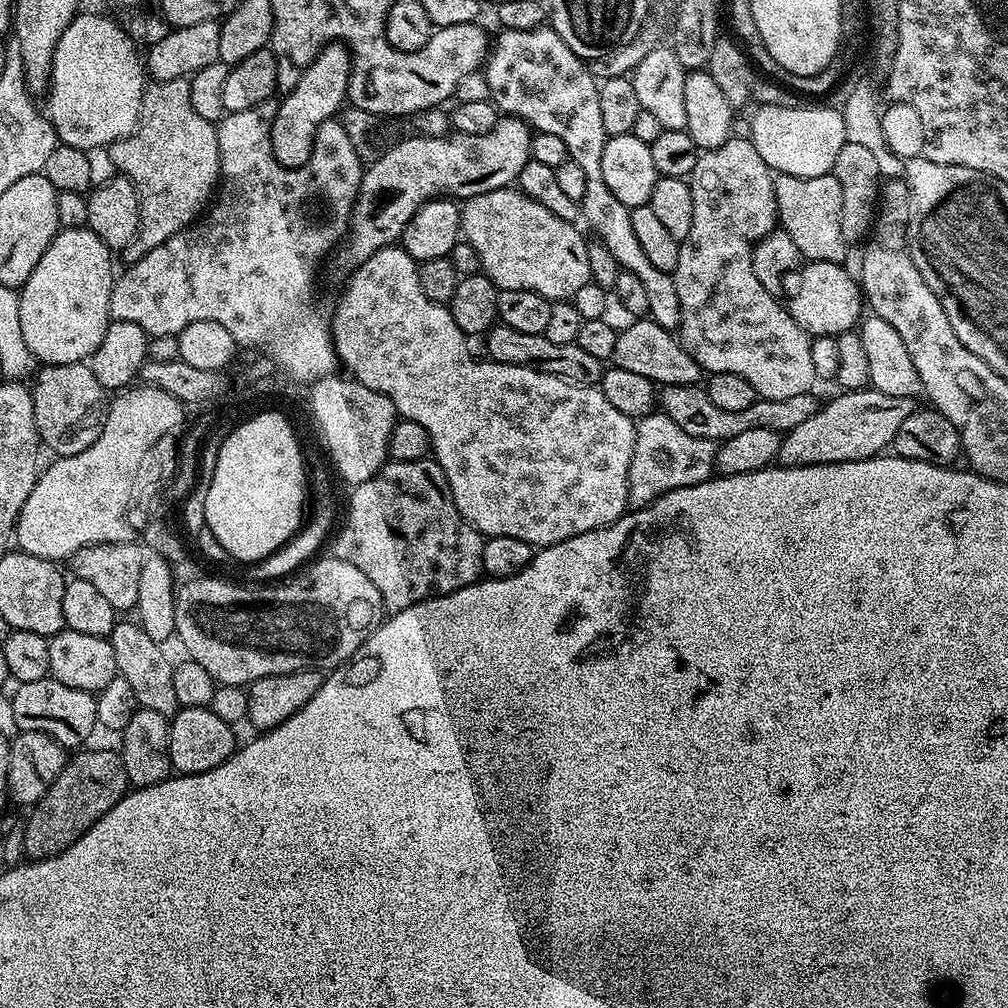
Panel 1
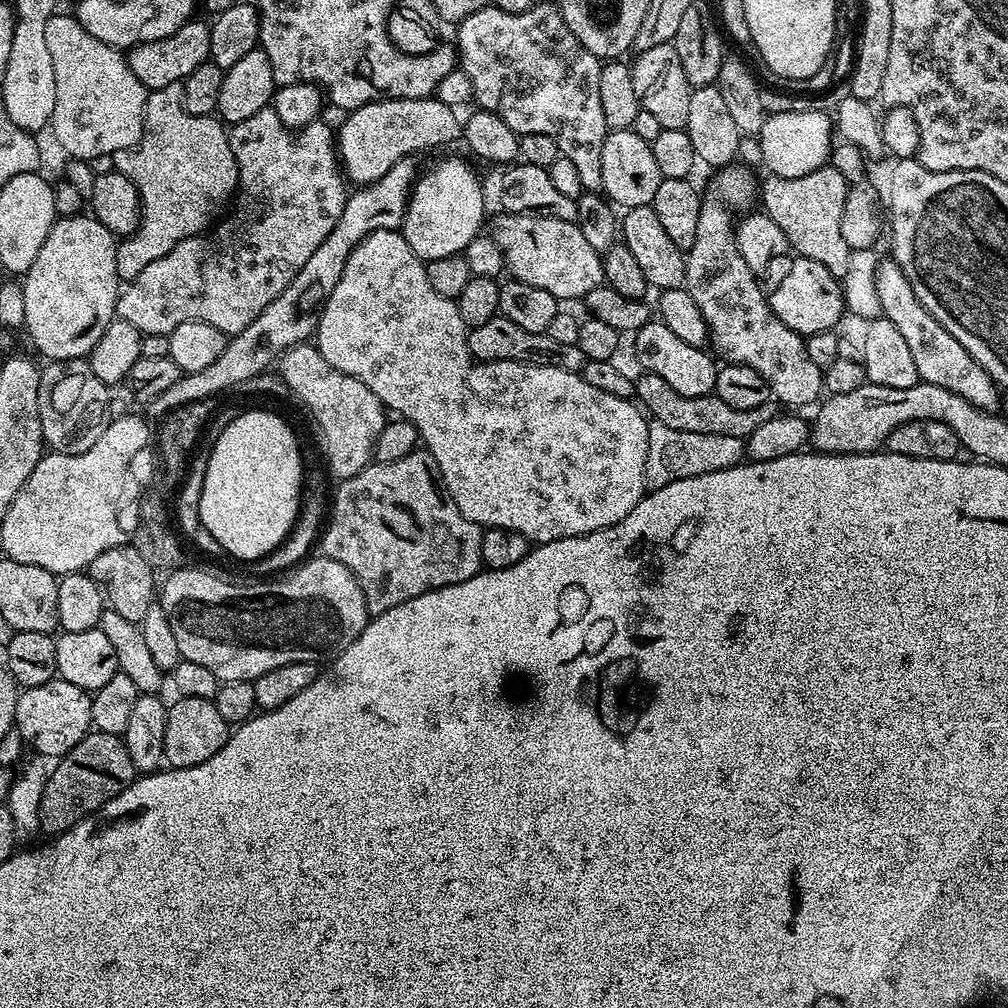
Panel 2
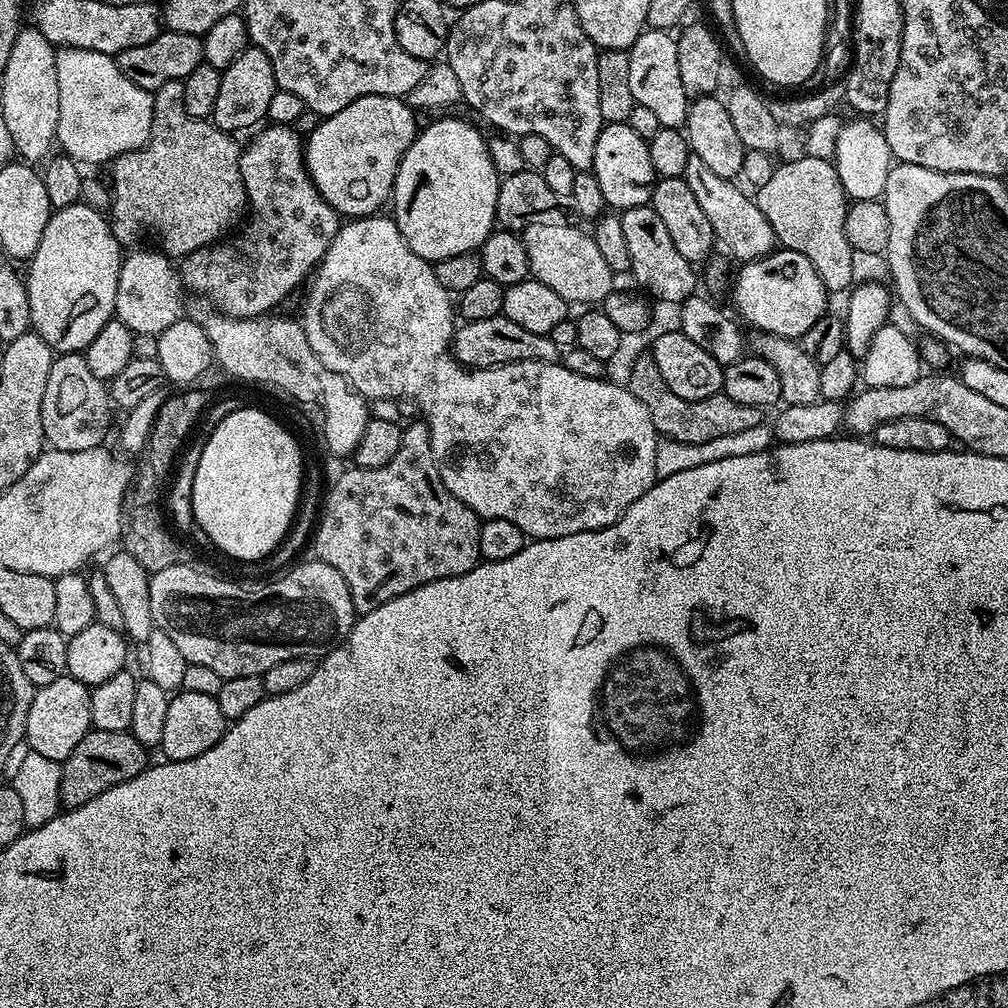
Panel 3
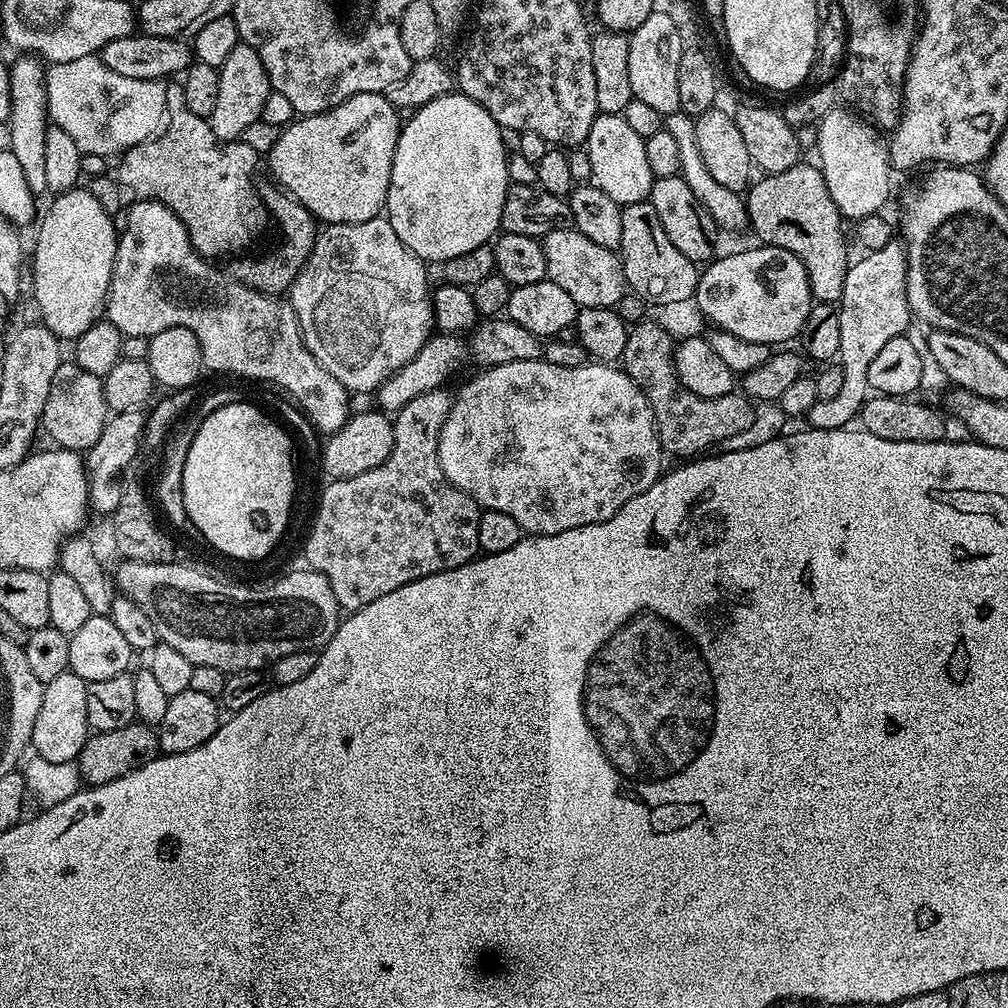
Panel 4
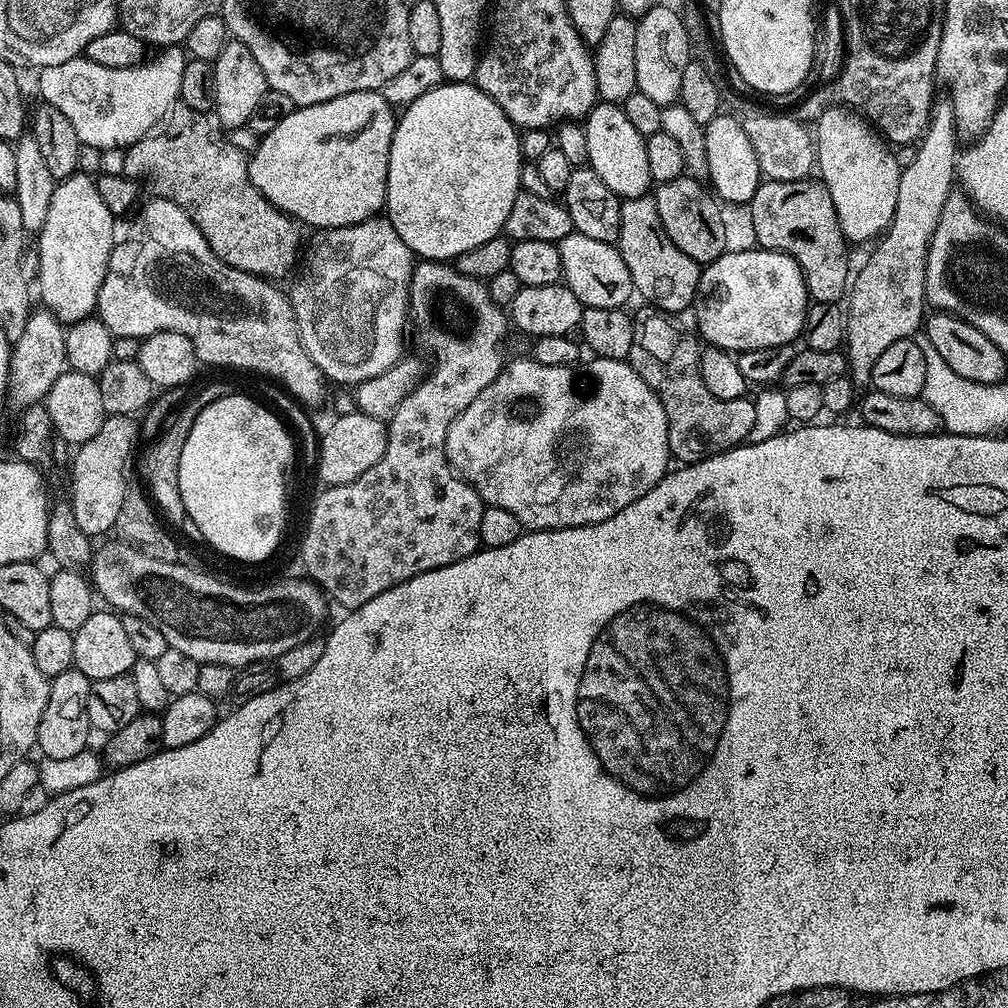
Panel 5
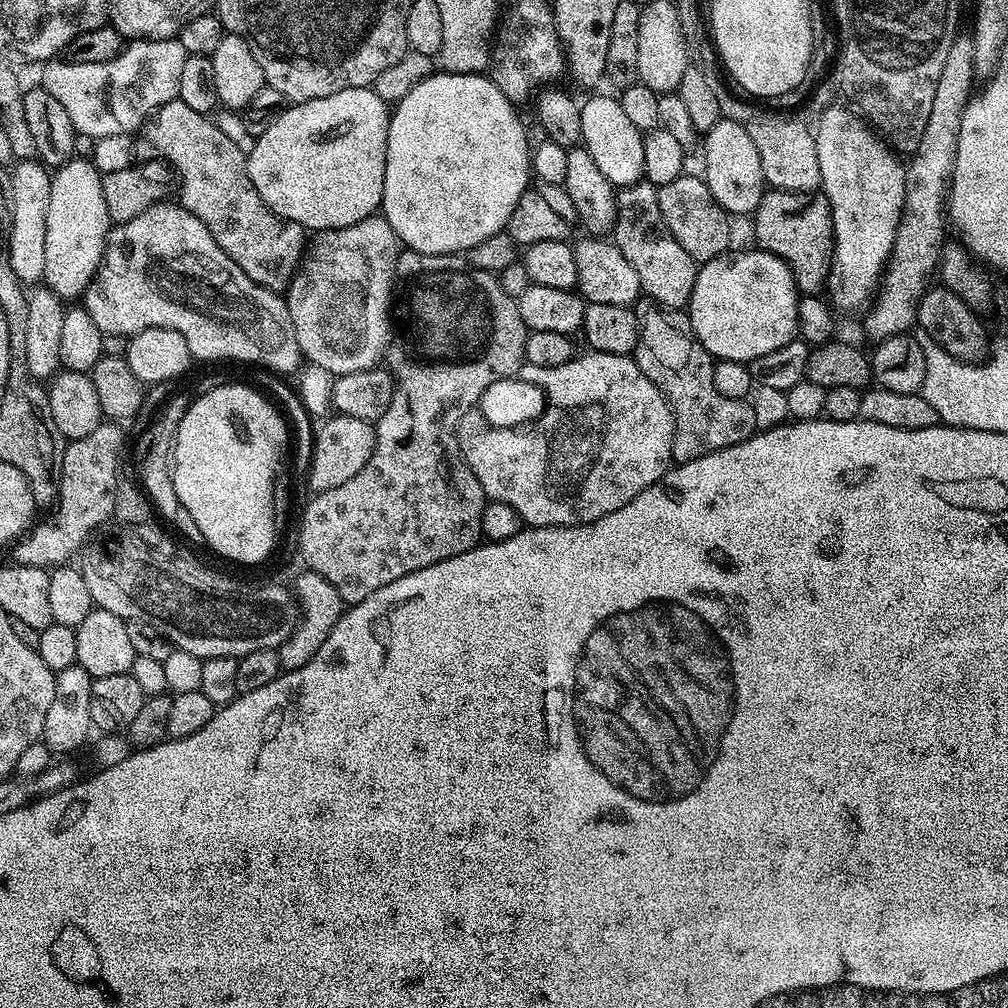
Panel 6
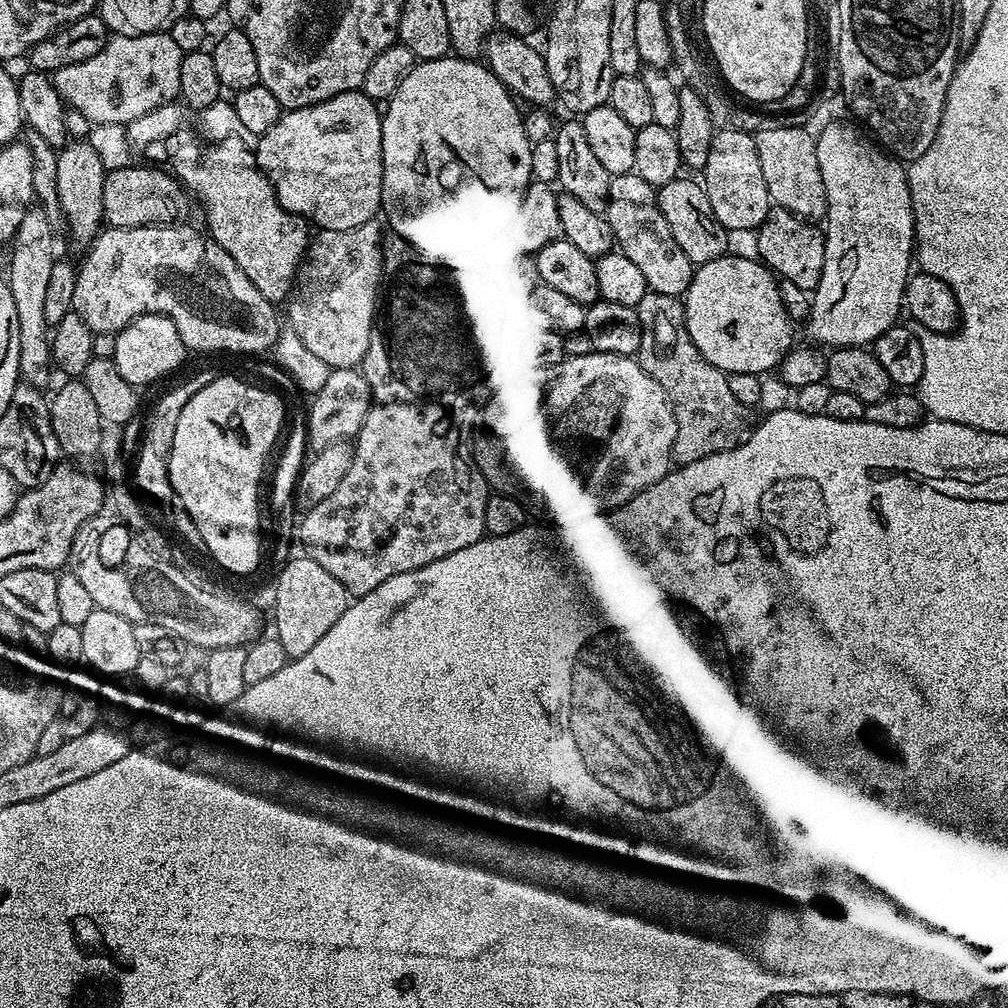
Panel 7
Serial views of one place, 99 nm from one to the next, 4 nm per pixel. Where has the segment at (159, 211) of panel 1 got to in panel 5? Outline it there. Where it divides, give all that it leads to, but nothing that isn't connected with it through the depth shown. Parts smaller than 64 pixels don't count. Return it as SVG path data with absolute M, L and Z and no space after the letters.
M176 103L149 132L138 142L131 144L123 153L123 175L149 180L156 187L155 195L165 200L172 200L202 230L202 238L218 254L222 262L261 276L267 281L280 282L288 271L295 269L302 252L300 232L297 221L285 216L266 199L250 182L248 156L232 145L229 137L218 130L217 125L203 112L190 110L190 106Z

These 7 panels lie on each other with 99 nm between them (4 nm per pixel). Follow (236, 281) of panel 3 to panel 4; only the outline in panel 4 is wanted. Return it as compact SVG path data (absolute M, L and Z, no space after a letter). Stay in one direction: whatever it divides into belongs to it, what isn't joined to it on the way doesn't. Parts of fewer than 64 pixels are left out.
M271 186L272 188L263 188L261 187L259 189L258 195L261 200L264 201L264 207L268 209L271 219L274 221L274 224L277 224L278 227L280 227L280 245L277 246L276 249L273 250L273 252L268 252L265 254L265 256L252 256L249 255L247 258L249 260L244 260L241 262L240 265L237 266L236 272L234 271L235 279L239 280L243 284L247 284L251 288L255 288L256 290L260 292L265 293L271 293L271 294L280 294L283 293L285 290L291 289L292 281L295 280L296 275L300 273L300 267L302 267L305 262L308 261L308 255L312 253L312 243L316 240L316 233L318 231L318 221L315 216L312 215L312 211L310 211L306 206L302 206L298 201L292 199L291 196L285 194L279 187Z

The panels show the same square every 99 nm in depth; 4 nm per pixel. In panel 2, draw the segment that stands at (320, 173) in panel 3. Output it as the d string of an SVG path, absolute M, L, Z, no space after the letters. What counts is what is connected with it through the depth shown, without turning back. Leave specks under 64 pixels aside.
M423 96L417 100L375 100L361 108L351 109L347 113L344 125L338 128L338 159L342 172L353 185L365 186L382 178L384 174L400 159L415 157L416 152L427 148L440 148L443 144L452 144L462 136L462 120L457 109L438 102L435 98Z

